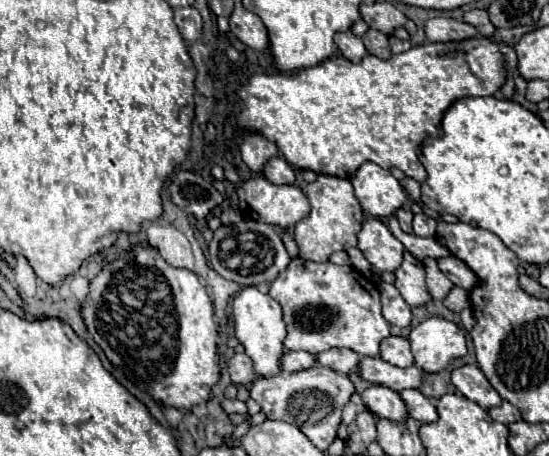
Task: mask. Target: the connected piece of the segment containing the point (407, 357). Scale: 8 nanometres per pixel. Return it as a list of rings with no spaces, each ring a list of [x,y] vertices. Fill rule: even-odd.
[[[387,336],[381,342],[381,358],[385,358],[385,362],[389,362],[393,366],[401,366],[401,368],[415,364],[411,344],[403,336]]]

